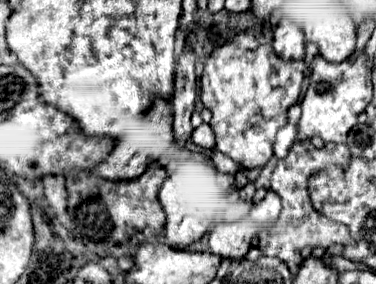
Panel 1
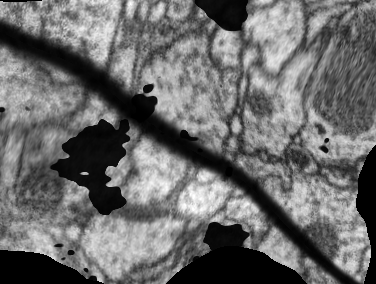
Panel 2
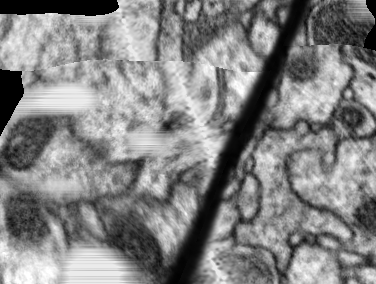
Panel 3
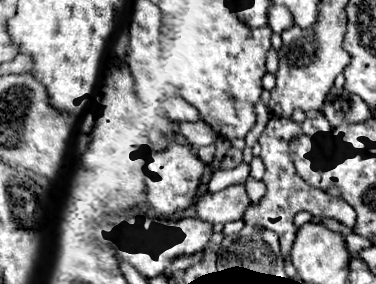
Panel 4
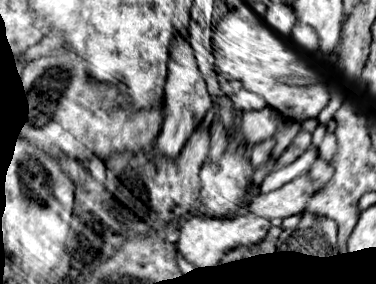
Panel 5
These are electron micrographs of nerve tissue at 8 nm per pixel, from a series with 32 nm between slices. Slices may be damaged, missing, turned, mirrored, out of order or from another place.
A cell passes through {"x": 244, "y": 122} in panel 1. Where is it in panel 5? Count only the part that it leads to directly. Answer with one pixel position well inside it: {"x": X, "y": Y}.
{"x": 259, "y": 45}

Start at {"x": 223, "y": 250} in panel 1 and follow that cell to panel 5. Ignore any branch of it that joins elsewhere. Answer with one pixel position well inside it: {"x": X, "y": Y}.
{"x": 289, "y": 201}

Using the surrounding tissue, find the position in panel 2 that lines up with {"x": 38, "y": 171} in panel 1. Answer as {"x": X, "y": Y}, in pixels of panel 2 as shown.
{"x": 4, "y": 127}

